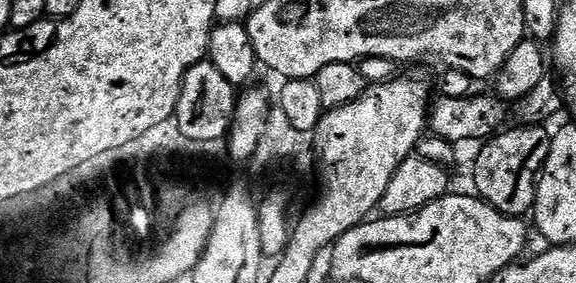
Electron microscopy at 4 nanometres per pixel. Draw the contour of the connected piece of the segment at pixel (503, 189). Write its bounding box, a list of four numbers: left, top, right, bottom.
[471,125,551,218]

